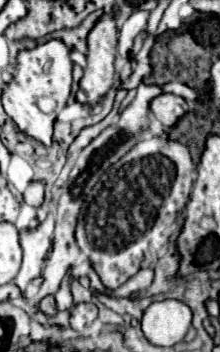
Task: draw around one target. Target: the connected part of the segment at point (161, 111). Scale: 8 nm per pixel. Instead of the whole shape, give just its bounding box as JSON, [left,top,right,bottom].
[150,93,188,127]

